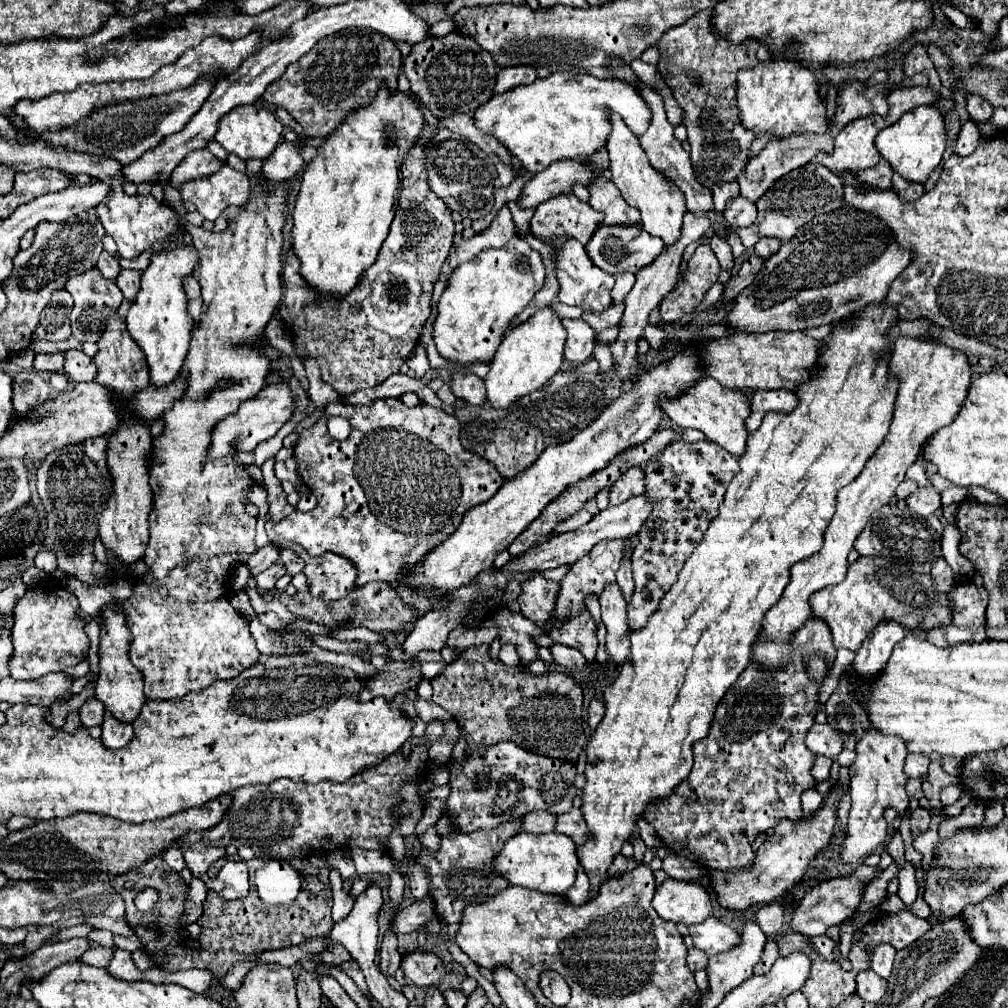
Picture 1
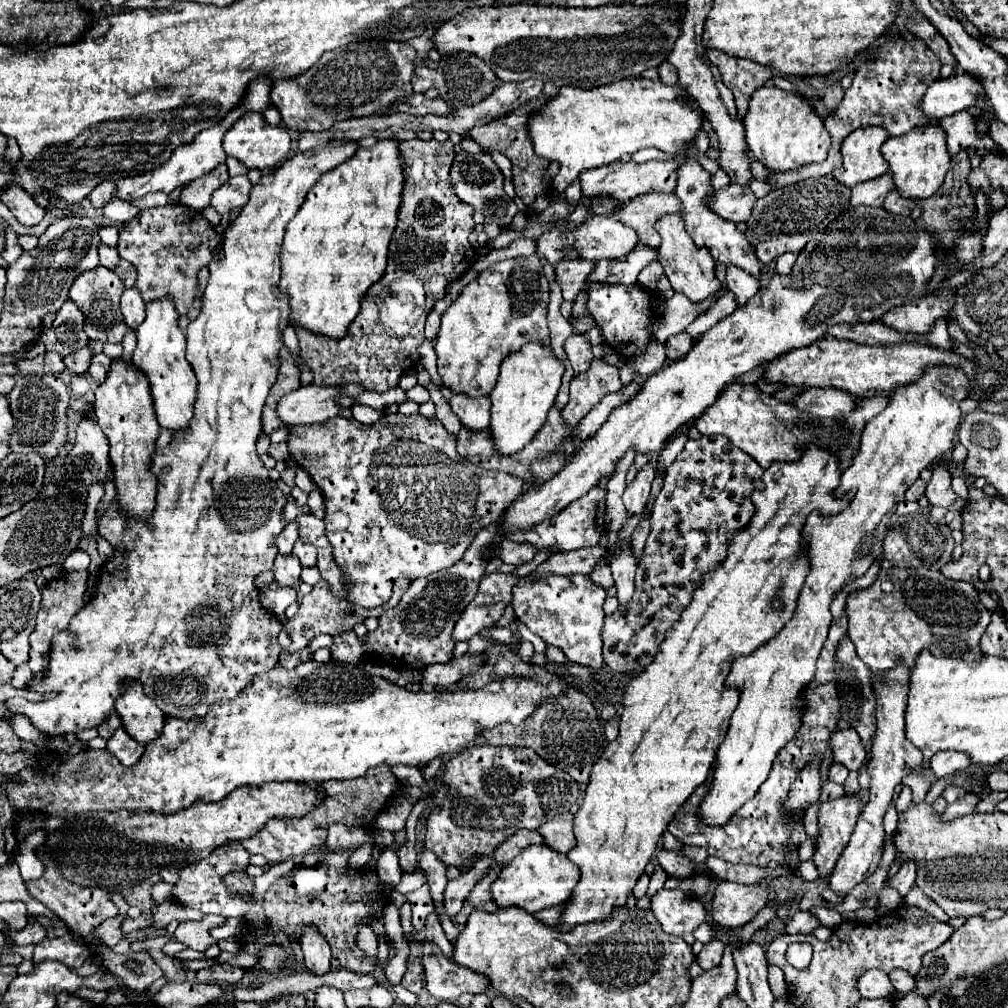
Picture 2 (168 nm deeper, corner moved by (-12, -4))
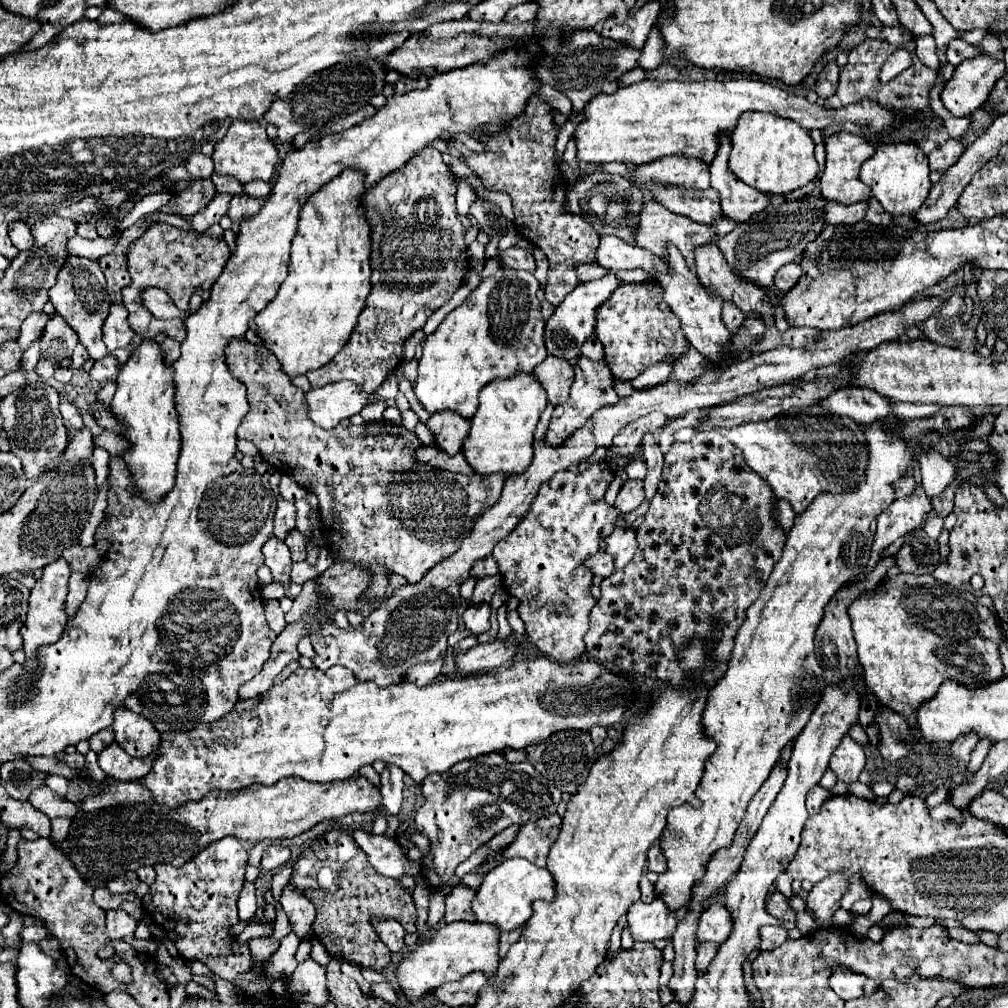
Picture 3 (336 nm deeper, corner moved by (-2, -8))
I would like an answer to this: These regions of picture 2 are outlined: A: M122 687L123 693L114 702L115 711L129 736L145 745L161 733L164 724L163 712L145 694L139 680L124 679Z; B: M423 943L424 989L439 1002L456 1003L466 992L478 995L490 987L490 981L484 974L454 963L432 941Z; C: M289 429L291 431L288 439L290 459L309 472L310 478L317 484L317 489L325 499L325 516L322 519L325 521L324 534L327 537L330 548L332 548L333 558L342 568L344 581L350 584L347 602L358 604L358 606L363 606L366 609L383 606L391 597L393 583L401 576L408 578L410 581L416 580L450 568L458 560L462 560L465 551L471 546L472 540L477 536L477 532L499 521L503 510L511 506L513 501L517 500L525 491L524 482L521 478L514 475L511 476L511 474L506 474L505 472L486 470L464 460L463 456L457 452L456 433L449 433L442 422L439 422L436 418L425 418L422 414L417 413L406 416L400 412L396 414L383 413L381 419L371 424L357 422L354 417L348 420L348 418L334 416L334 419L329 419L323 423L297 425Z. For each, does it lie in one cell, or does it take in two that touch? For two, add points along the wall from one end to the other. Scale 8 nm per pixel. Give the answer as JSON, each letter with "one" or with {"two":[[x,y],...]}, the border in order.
{"A":"one","B":"one","C":"one"}

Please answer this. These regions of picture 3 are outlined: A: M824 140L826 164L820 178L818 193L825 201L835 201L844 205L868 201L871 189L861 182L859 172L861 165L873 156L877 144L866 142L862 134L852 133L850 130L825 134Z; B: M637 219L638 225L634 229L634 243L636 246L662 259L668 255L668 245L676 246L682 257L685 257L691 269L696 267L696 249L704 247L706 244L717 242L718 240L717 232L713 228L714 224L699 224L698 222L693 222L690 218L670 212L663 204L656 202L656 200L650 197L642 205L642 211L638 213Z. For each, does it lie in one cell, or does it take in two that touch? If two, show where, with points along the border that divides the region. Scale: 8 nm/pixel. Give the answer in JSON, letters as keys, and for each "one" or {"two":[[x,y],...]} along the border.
{"A":"one","B":"one"}

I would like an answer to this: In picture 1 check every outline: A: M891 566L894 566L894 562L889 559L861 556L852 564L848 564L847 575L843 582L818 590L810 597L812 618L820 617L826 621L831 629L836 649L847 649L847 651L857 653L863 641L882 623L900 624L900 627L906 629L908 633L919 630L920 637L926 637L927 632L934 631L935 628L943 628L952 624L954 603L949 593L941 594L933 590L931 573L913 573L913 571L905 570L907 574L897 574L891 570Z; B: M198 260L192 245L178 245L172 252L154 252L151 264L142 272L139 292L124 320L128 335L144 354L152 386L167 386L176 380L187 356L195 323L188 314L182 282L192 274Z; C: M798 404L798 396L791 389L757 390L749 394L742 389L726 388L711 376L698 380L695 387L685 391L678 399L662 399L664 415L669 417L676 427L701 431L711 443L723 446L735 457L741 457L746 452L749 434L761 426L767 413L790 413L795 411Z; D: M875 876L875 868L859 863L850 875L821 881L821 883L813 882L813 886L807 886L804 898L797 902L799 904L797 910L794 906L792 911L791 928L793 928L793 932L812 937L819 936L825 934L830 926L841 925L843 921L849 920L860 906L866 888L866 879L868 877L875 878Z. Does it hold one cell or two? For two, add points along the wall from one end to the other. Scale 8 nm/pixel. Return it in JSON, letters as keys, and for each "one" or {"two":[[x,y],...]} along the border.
{"A":"one","B":"one","C":{"two":[[749,394],[750,414],[745,420],[746,430],[749,433]]},"D":"one"}

